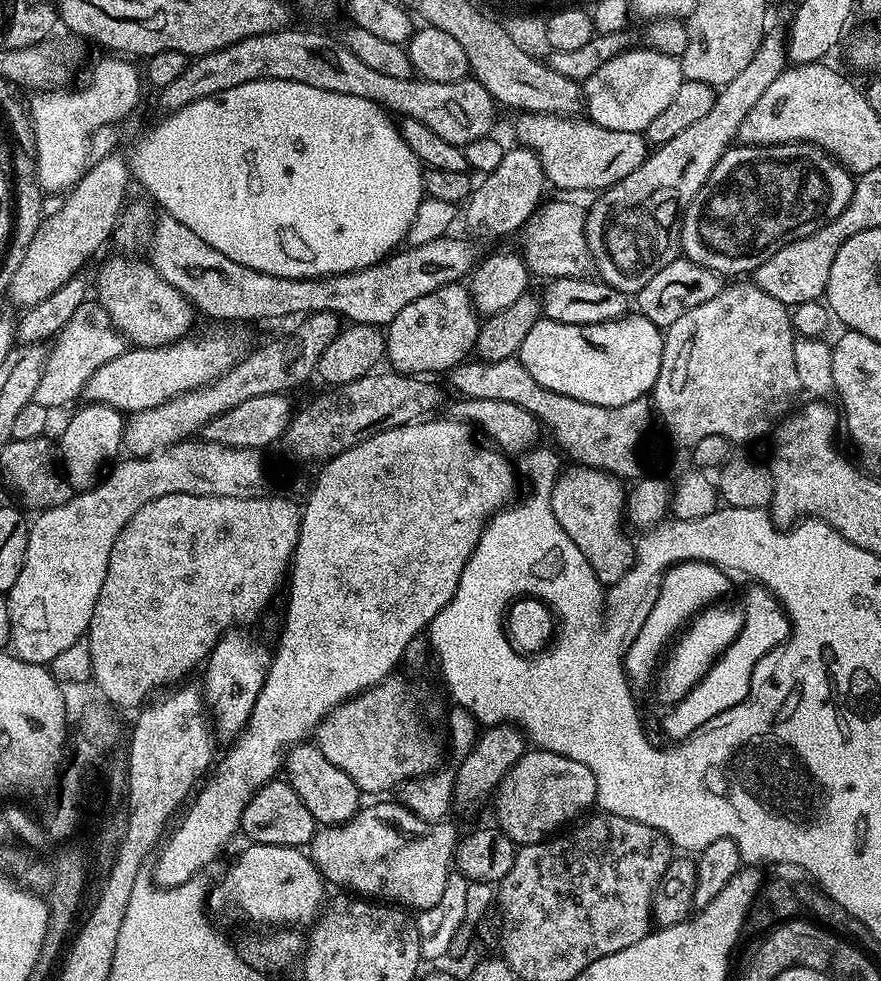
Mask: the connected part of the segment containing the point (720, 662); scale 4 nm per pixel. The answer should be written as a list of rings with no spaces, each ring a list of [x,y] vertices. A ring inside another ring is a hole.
[[[752,586],[745,596],[742,596],[745,608],[745,621],[741,633],[738,634],[728,649],[713,662],[712,668],[694,686],[680,702],[669,707],[664,713],[664,732],[669,741],[683,742],[693,736],[698,729],[706,726],[710,718],[718,718],[726,710],[738,706],[748,699],[752,690],[752,675],[754,666],[766,654],[770,654],[788,639],[790,625],[788,613],[780,604],[780,599],[771,590],[763,586]]]

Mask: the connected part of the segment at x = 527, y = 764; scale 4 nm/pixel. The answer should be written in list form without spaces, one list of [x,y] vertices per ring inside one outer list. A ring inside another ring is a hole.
[[[526,750],[510,766],[508,773],[497,784],[494,793],[495,799],[495,827],[499,828],[501,832],[505,832],[511,838],[512,843],[517,846],[537,844],[539,840],[546,840],[557,830],[571,825],[577,817],[591,809],[588,807],[596,804],[596,783],[594,774],[590,774],[590,770],[586,766],[582,766],[582,762],[574,762],[574,758],[566,758],[562,754],[543,750]]]

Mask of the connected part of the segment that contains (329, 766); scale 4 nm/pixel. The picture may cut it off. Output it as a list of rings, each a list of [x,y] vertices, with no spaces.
[[[301,742],[291,745],[286,752],[286,779],[288,784],[302,798],[306,810],[316,819],[317,825],[337,825],[347,822],[361,807],[362,793],[356,783],[334,762],[329,762],[326,754],[316,748],[315,743]]]

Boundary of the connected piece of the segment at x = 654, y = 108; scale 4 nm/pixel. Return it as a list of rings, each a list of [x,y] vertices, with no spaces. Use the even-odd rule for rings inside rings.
[[[651,46],[617,52],[604,66],[598,66],[590,78],[583,81],[586,112],[590,119],[610,130],[643,133],[670,106],[678,86],[684,81],[681,61],[667,56]],[[629,51],[629,52],[628,52]]]

